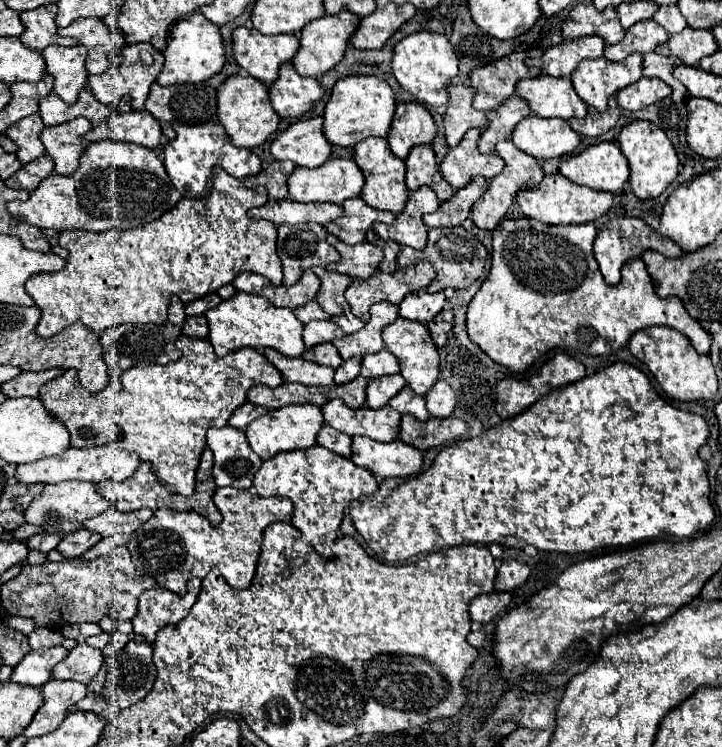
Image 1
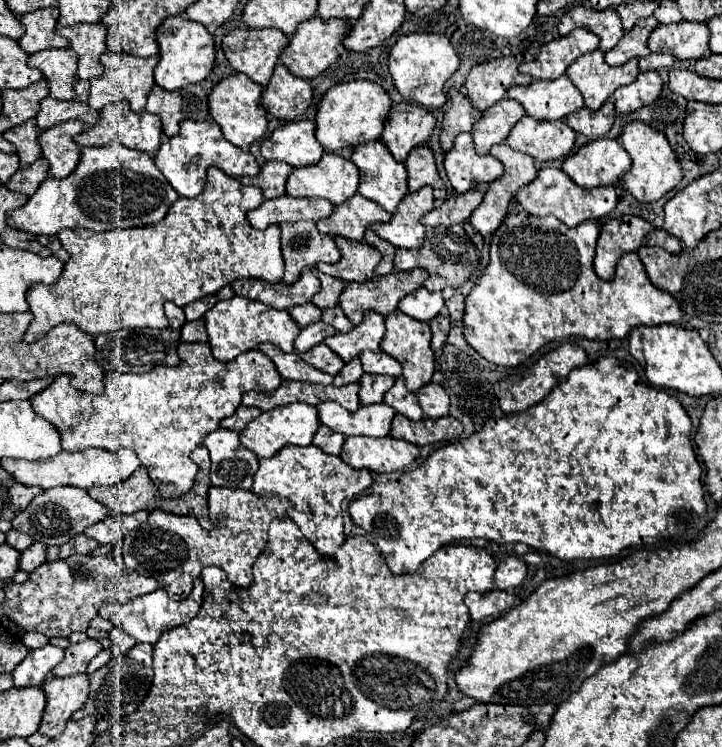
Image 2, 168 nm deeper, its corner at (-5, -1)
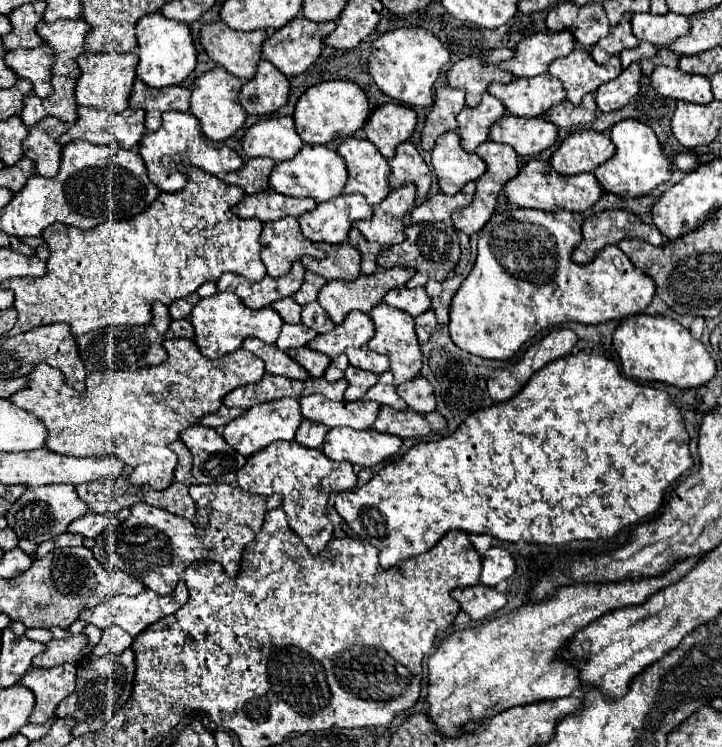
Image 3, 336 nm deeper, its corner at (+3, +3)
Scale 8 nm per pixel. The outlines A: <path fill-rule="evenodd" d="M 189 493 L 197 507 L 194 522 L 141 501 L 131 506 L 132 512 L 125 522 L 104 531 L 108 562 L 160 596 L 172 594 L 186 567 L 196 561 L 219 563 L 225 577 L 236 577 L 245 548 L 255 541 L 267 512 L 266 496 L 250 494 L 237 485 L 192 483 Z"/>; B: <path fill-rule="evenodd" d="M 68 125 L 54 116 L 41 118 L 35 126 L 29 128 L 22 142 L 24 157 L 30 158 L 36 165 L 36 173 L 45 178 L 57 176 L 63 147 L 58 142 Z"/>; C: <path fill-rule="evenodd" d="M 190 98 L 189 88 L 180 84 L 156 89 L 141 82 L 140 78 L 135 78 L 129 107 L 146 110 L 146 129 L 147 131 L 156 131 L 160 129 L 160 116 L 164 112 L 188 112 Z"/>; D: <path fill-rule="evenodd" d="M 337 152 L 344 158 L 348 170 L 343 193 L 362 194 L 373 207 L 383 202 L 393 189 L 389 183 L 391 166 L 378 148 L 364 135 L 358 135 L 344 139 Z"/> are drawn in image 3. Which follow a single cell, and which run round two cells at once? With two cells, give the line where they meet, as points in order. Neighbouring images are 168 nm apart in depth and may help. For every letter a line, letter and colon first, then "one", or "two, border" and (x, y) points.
A: one
B: one
C: one
D: one

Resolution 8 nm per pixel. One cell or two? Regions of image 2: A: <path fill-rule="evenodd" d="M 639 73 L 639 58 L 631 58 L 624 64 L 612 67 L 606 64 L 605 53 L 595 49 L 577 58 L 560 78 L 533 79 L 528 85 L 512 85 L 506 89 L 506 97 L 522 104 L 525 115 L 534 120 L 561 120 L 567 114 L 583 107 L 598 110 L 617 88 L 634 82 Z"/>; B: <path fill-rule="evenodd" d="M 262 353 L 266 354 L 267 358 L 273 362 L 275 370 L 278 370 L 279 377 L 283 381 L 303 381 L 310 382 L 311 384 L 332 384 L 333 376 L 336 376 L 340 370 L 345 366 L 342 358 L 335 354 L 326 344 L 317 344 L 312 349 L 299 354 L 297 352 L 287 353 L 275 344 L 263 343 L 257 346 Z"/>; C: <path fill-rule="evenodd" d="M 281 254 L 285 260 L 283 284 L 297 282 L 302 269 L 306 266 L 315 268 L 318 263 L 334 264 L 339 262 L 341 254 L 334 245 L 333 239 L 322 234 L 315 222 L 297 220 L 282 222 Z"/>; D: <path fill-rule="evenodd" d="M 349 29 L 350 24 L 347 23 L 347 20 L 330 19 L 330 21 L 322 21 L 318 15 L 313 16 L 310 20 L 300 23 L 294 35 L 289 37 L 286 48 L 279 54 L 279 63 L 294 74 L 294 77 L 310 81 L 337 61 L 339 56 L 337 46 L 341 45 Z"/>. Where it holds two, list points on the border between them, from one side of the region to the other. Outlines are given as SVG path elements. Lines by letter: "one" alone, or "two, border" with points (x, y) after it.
A: two, border (564, 75), (578, 90), (584, 106)
B: two, border (299, 354), (304, 361), (332, 377)
C: one
D: one

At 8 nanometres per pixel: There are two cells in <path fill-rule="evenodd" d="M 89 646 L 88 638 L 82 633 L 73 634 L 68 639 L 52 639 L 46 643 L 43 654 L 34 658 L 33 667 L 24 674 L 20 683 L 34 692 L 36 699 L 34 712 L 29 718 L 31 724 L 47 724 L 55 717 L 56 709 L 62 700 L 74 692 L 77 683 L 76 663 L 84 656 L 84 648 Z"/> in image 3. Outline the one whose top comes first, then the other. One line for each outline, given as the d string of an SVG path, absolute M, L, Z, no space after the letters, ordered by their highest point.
M82 632L68 639L52 639L46 643L45 652L34 658L33 667L52 669L66 663L76 664L83 658L86 646L88 638Z
M62 664L52 669L32 667L24 674L20 683L34 692L34 712L29 718L31 724L47 724L55 717L62 700L74 692L77 683L75 664Z

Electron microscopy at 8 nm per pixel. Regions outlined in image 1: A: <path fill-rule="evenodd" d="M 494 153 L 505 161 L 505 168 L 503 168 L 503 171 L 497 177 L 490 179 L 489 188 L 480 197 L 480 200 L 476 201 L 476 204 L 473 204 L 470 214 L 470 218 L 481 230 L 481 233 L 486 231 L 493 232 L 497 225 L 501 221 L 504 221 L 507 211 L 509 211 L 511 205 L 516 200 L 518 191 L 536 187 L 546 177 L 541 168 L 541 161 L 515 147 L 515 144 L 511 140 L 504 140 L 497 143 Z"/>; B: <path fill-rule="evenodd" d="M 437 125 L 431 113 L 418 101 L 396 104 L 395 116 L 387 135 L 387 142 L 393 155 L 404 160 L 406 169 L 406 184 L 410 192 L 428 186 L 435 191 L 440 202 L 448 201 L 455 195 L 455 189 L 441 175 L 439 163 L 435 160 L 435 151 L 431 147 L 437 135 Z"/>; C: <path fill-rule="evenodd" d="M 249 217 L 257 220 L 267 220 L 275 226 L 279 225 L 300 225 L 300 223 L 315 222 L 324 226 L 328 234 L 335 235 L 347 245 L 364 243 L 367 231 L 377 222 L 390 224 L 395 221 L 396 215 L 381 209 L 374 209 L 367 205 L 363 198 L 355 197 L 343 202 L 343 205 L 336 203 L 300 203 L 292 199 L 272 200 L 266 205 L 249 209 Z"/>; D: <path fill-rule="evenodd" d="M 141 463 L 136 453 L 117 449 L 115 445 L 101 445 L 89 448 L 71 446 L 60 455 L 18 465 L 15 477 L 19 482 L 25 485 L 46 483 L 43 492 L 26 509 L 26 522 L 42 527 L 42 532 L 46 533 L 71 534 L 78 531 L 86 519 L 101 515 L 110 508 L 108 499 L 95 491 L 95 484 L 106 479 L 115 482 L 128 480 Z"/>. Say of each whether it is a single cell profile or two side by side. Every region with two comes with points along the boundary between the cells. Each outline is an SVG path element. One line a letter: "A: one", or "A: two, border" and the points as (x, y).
A: one
B: two, border (430, 144), (417, 144), (405, 159)
C: two, border (342, 205), (344, 214), (335, 220), (331, 220), (324, 226)
D: two, border (46, 484), (68, 479), (86, 480), (94, 484)

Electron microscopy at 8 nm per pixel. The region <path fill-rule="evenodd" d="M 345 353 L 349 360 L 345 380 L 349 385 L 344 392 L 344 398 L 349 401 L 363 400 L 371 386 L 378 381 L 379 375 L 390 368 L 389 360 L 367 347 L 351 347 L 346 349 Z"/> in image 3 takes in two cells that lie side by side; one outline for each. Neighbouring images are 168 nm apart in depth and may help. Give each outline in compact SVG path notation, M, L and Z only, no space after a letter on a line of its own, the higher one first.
M367 347L363 348L348 348L345 351L349 360L349 365L360 370L374 373L376 375L387 372L390 368L389 360L386 356L373 352Z
M348 365L345 370L345 380L349 385L346 392L344 392L344 398L349 401L365 399L366 393L372 385L375 385L378 377L379 375Z

